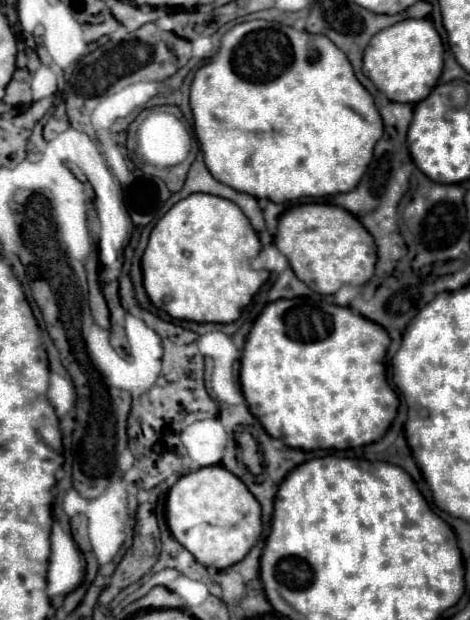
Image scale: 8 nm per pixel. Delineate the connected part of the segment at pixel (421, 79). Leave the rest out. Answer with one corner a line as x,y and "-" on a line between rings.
405,19
383,29
363,53
363,75
397,103
419,103
435,87
443,69
443,43
429,19

